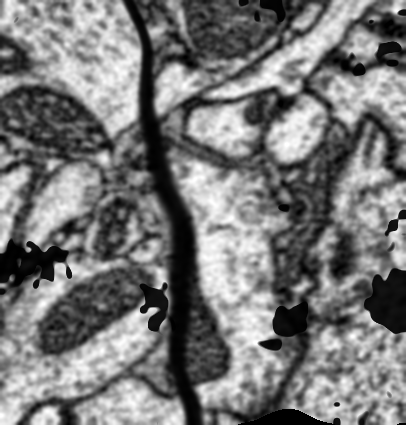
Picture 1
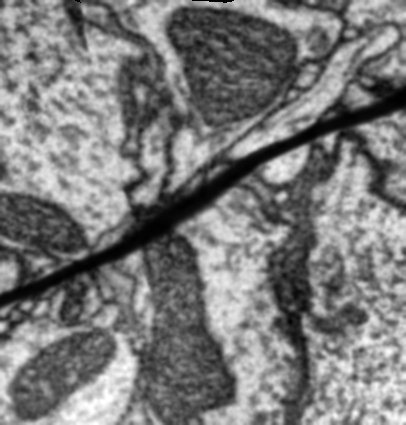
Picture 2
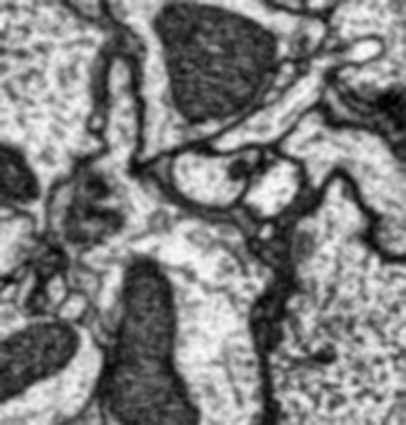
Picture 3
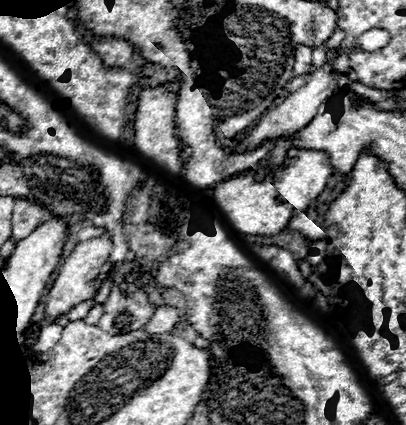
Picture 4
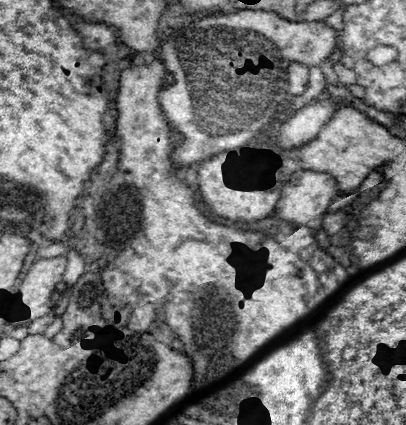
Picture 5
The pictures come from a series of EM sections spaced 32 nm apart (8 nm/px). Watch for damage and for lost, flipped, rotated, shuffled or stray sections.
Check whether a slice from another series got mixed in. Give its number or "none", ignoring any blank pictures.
none

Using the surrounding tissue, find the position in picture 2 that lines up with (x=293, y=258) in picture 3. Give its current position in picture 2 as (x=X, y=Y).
(x=311, y=215)

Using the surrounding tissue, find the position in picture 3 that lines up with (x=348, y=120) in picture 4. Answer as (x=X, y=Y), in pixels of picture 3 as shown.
(x=327, y=132)

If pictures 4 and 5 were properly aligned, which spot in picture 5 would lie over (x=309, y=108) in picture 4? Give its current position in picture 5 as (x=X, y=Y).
(x=311, y=130)

